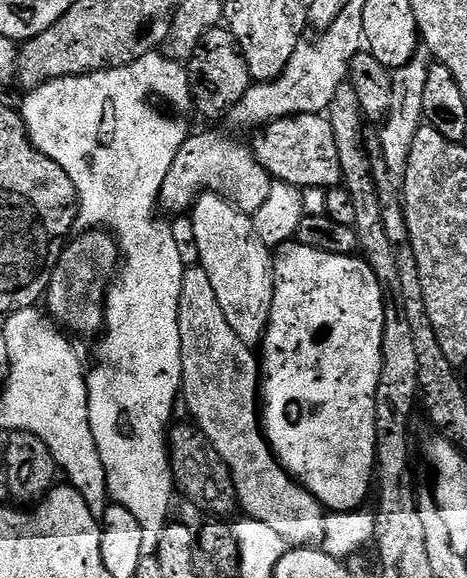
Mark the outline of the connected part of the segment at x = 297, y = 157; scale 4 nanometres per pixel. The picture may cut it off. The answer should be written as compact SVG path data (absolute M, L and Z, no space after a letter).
M300 112L297 116L284 116L282 120L273 120L264 125L258 132L261 133L254 140L251 140L253 157L265 167L274 181L290 184L290 186L300 190L335 188L341 184L339 150L335 150L335 138L328 115L316 112Z

